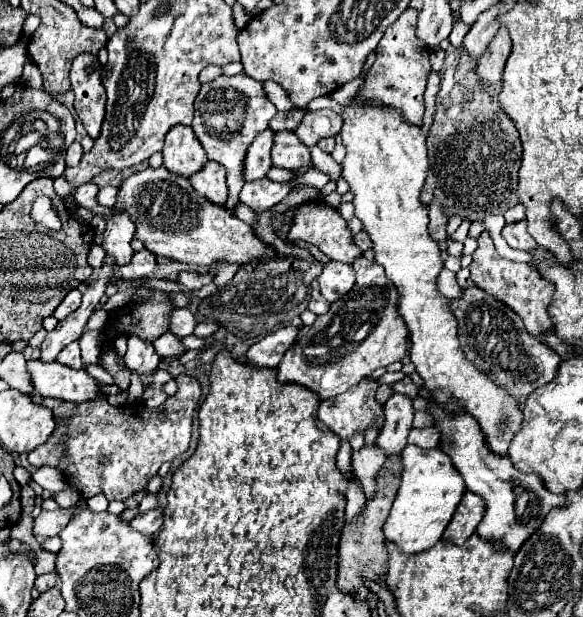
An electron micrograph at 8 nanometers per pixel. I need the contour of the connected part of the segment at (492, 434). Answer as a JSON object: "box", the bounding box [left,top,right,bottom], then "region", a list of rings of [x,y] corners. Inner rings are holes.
{"box":[341,98,523,456],"region":[[[353,98],[351,104],[345,106],[343,120],[345,124],[341,128],[341,136],[347,148],[347,156],[341,162],[341,176],[347,180],[351,192],[355,194],[353,198],[355,216],[361,220],[363,230],[369,234],[373,242],[375,262],[385,268],[385,276],[395,284],[399,292],[397,314],[405,320],[409,328],[409,338],[411,338],[409,358],[415,364],[419,376],[425,380],[425,386],[431,392],[433,400],[445,412],[471,414],[477,420],[479,430],[483,432],[487,448],[493,454],[509,456],[509,444],[513,436],[521,430],[523,408],[517,402],[517,398],[513,398],[497,382],[493,382],[483,368],[475,366],[465,358],[457,338],[457,318],[449,310],[449,298],[445,298],[437,288],[437,276],[443,270],[443,258],[439,254],[437,242],[427,232],[429,208],[419,200],[419,194],[429,170],[425,136],[421,134],[421,128],[407,126],[407,122],[399,118],[397,110],[389,110],[387,106],[381,106],[381,108],[367,106],[365,98]]]}

